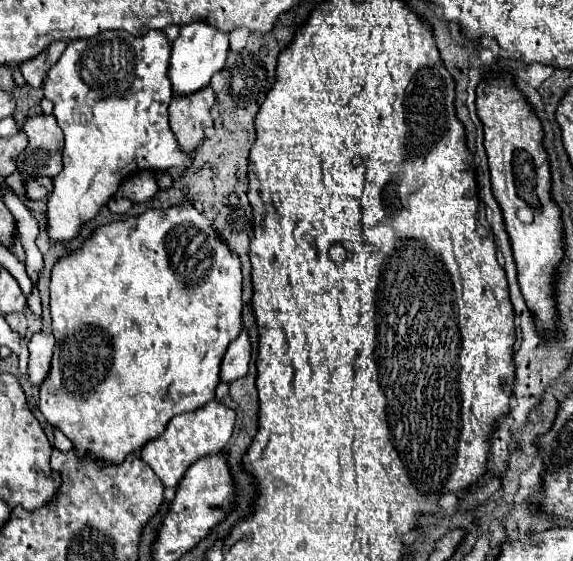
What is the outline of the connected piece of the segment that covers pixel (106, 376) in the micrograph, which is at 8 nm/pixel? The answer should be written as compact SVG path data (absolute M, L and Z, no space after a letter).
M188 198L166 210L150 208L136 218L130 216L126 220L110 222L96 228L82 242L78 250L62 256L52 268L50 312L52 312L52 334L56 338L56 350L52 356L50 376L46 378L44 386L40 386L40 412L46 416L46 420L52 426L58 426L74 442L74 448L78 450L80 456L90 452L92 456L104 458L106 462L120 464L128 454L142 448L146 442L158 438L166 430L170 418L184 412L194 412L214 400L214 390L220 382L220 362L230 342L234 342L236 334L242 332L240 294L242 294L242 274L236 252L230 250L228 244L220 238L214 220L200 214Z

